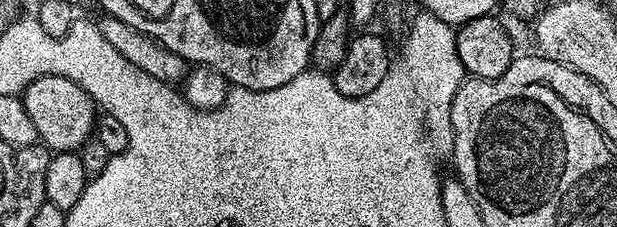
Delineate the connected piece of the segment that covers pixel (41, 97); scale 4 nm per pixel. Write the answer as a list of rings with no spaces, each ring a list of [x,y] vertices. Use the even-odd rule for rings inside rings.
[[[53,74],[42,76],[24,89],[22,97],[26,112],[30,112],[30,120],[34,120],[34,128],[40,133],[40,142],[49,151],[76,152],[93,137],[98,114],[91,96],[74,84],[74,80]]]

